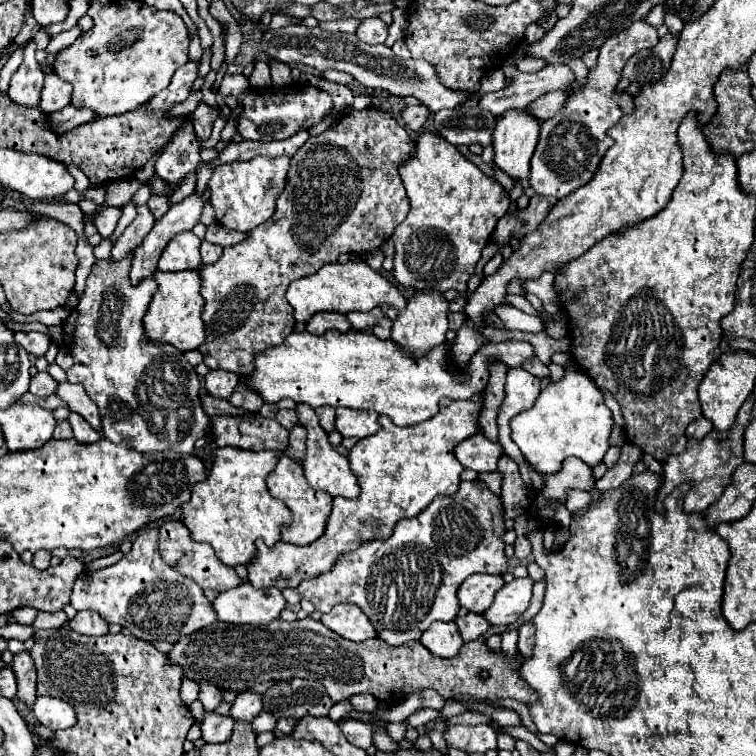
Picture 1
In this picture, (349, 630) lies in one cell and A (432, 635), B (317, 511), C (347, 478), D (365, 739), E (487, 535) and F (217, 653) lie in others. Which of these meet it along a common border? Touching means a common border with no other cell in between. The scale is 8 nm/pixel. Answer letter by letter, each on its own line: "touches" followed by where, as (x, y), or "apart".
A: apart
B: apart
C: apart
D: apart
E: touches (360, 609)
F: touches (343, 637)

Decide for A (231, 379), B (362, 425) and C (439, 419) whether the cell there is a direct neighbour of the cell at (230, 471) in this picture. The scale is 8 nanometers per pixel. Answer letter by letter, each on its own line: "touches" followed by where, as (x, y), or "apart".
A: apart
B: apart
C: touches (265, 543)

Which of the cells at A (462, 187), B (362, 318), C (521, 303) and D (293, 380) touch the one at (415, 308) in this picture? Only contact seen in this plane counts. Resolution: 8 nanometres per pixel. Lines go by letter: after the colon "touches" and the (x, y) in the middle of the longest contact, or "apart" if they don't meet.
A: touches (429, 291)
B: apart
C: apart
D: touches (412, 356)

